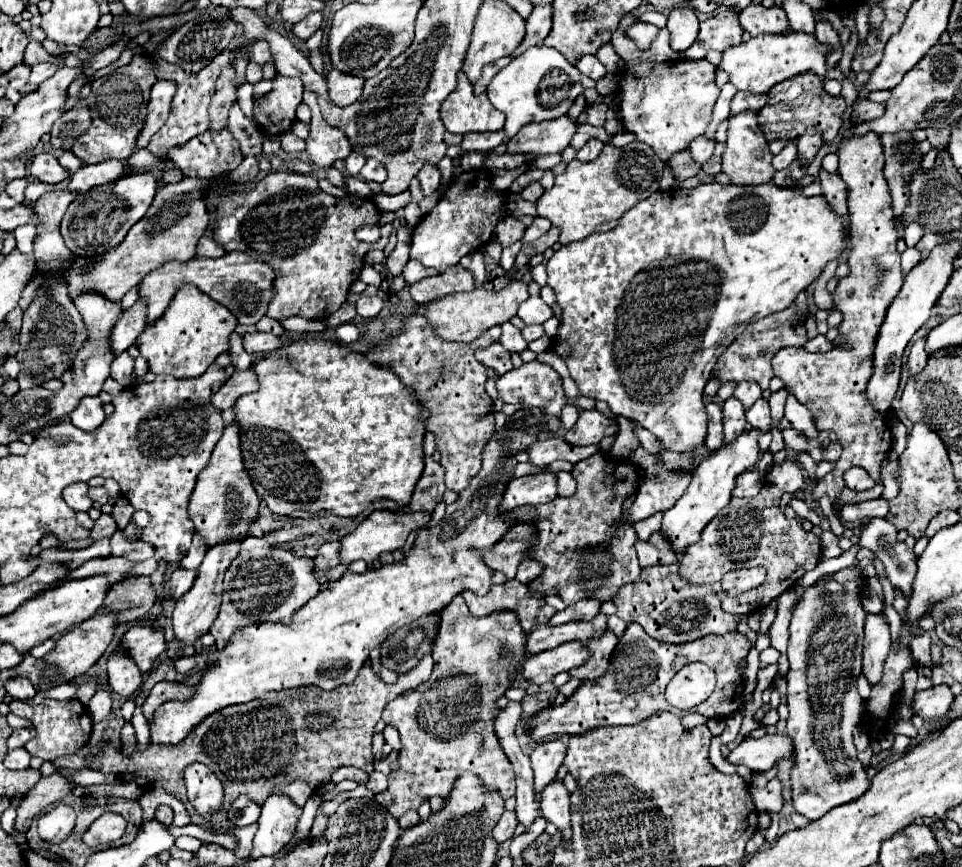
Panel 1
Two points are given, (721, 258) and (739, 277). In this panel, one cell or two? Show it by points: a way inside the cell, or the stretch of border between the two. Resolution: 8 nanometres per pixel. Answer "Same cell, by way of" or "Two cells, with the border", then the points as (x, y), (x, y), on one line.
Same cell, by way of (733, 272)

